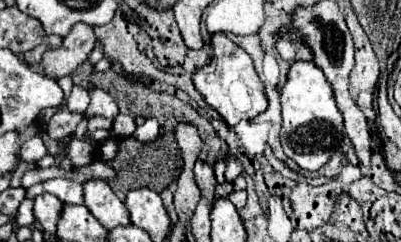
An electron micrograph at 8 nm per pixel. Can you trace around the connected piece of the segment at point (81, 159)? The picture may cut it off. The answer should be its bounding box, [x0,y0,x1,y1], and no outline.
[68,137,95,168]

